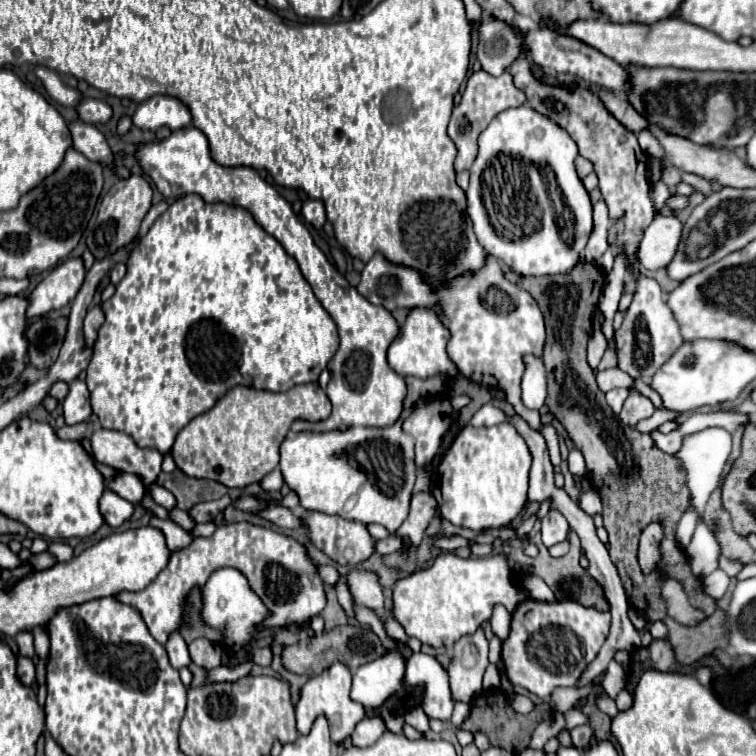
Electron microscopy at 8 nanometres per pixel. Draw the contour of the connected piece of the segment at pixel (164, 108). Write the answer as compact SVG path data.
M152 96L136 108L132 122L142 130L158 130L160 126L168 126L172 132L178 132L192 126L192 114L188 106L174 96Z

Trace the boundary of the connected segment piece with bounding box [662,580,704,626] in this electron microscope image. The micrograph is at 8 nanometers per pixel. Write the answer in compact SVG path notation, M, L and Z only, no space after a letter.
M666 580L662 586L662 596L668 604L668 616L674 618L678 624L696 626L704 620L704 614L700 610L686 610L686 594L678 582Z

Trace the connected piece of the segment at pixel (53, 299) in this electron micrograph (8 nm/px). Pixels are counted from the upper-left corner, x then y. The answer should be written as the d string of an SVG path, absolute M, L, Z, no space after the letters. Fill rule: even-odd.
M68 258L62 264L58 264L30 294L30 306L28 306L28 318L42 316L50 310L60 310L68 306L78 290L82 288L86 278L86 268L82 258Z

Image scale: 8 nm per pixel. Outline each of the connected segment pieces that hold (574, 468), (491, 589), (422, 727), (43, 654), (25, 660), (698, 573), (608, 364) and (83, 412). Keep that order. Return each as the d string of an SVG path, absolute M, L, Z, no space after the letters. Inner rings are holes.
M572 450L572 452L570 452L570 456L568 456L568 468L570 468L572 474L584 476L586 464L584 464L584 456L582 456L578 450Z
M444 552L432 566L396 580L392 588L392 616L402 624L408 636L418 638L422 644L452 648L452 644L462 636L476 632L476 628L492 616L492 608L496 604L504 604L510 612L514 612L518 602L528 598L528 594L520 588L520 580L524 576L526 570L520 566L512 568L502 554L460 558Z
M418 706L418 708L414 708L414 710L410 710L408 714L406 714L406 722L410 724L410 726L414 726L418 732L422 732L422 734L426 734L428 730L430 730L430 724L428 724L428 716L424 714L424 710Z
M38 626L31 630L34 636L34 649L40 659L47 659L50 649L50 641L45 626Z
M18 656L16 676L24 686L32 686L36 682L36 668L28 656Z
M704 522L694 532L694 538L690 546L686 548L688 562L692 568L692 574L700 580L704 580L708 574L718 570L718 558L720 558L720 544L714 538L714 534L706 528Z
M608 348L602 356L602 362L598 364L598 372L602 370L608 370L608 368L616 368L618 366L618 360L616 360L616 350L614 348Z
M72 380L70 382L70 390L68 390L68 396L64 398L62 406L64 406L64 418L66 418L66 424L68 426L74 426L78 422L86 422L92 414L92 408L90 408L90 400L88 400L88 388L82 380Z

